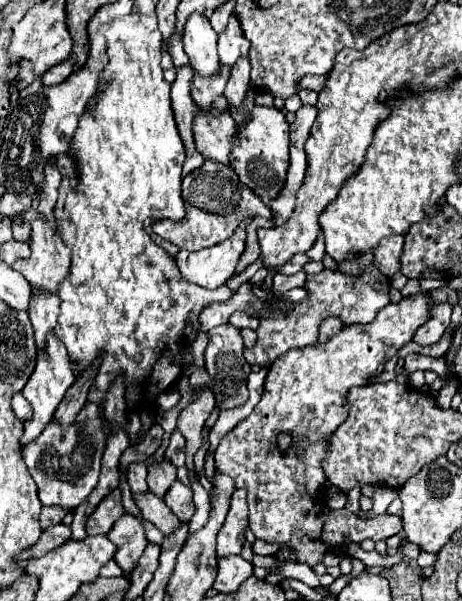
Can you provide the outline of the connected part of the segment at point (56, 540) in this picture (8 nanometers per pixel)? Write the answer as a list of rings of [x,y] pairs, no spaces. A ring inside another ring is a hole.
[[[62,523],[52,525],[52,527],[48,527],[48,529],[42,531],[40,541],[36,545],[32,545],[32,549],[26,549],[24,553],[18,553],[16,561],[22,563],[22,561],[28,561],[32,557],[40,557],[42,553],[48,553],[48,551],[60,547],[68,539],[70,539],[70,527],[68,525],[62,525]]]

